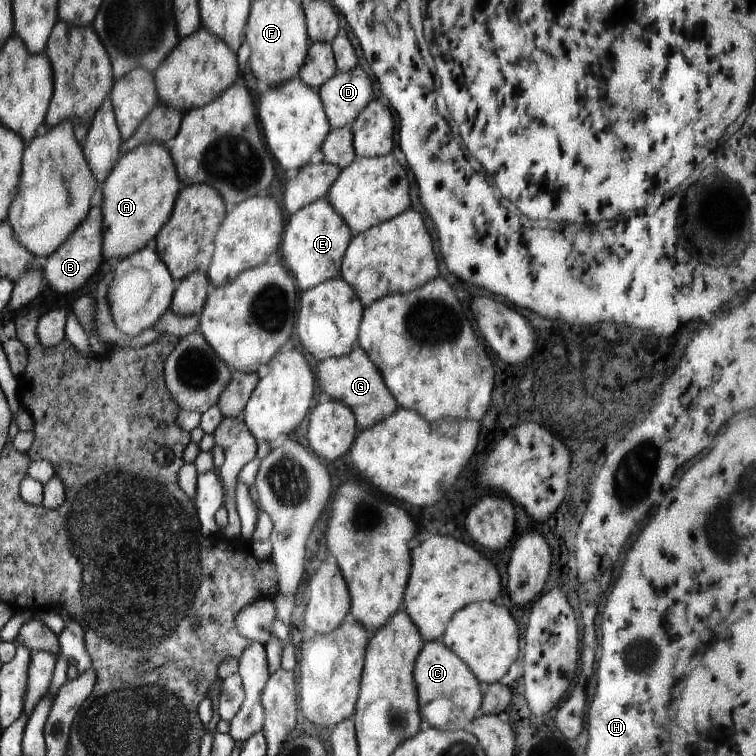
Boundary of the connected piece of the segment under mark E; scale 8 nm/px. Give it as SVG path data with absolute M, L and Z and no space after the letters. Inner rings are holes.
M326 197L298 209L288 218L282 236L282 256L288 270L294 274L298 292L334 279L340 272L341 262L353 235L344 219L332 208Z

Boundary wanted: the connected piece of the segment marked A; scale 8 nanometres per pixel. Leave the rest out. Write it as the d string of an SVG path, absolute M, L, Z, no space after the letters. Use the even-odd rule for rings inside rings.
M142 143L134 150L119 156L115 167L108 173L103 182L103 258L107 260L114 257L127 257L146 247L149 240L154 239L160 229L170 220L172 208L180 192L180 180L178 178L168 145L160 143Z

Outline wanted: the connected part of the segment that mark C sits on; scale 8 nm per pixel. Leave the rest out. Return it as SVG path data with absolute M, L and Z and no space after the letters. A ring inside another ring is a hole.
M437 641L424 643L414 665L413 679L417 688L420 709L424 710L430 702L434 702L439 697L444 697L446 700L450 700L450 702L446 702L446 708L452 706L452 714L458 714L458 718L456 716L448 718L448 712L440 714L440 710L438 710L438 714L426 714L424 716L424 720L429 720L432 723L442 723L442 726L446 726L446 729L439 726L440 730L457 731L458 729L464 729L475 718L476 710L483 703L479 680L464 664L464 661L459 656L456 656L455 652L448 650L444 643Z

